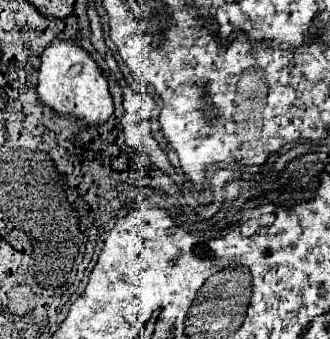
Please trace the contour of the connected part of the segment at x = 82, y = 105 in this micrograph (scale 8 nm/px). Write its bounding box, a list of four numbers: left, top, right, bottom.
[38,36,114,126]

